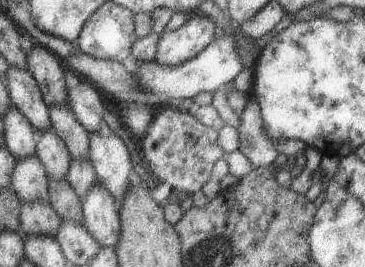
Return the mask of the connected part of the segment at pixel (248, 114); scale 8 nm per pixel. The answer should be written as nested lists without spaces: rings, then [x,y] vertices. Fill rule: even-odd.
[[[253,96],[245,104],[245,110],[239,115],[238,132],[240,145],[238,150],[251,162],[252,166],[267,167],[273,164],[277,154],[298,155],[306,148],[305,142],[300,140],[279,140],[273,142],[261,126],[260,108]]]

